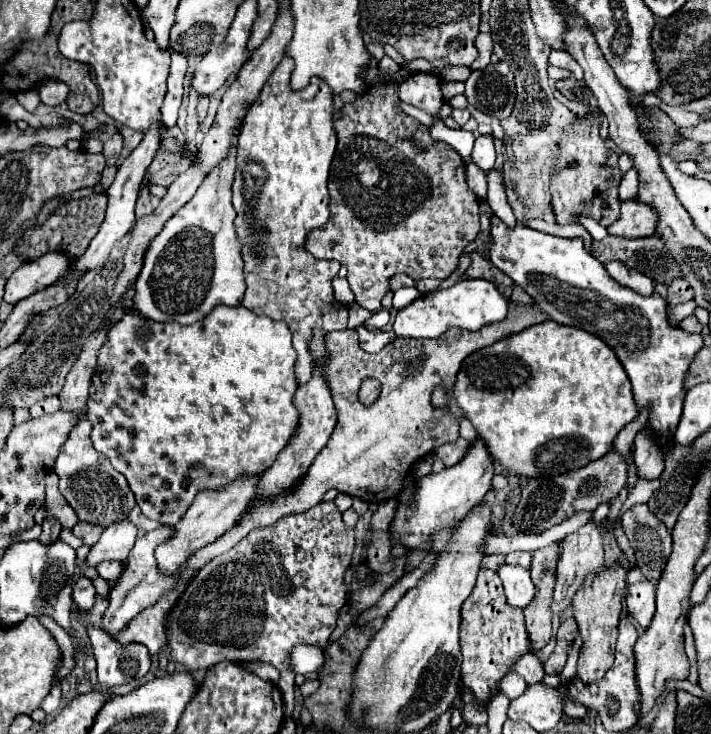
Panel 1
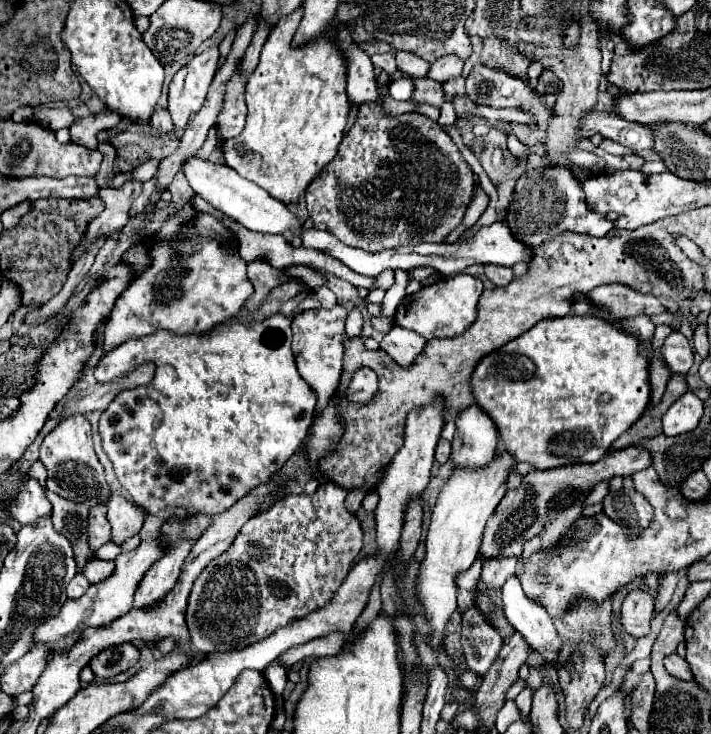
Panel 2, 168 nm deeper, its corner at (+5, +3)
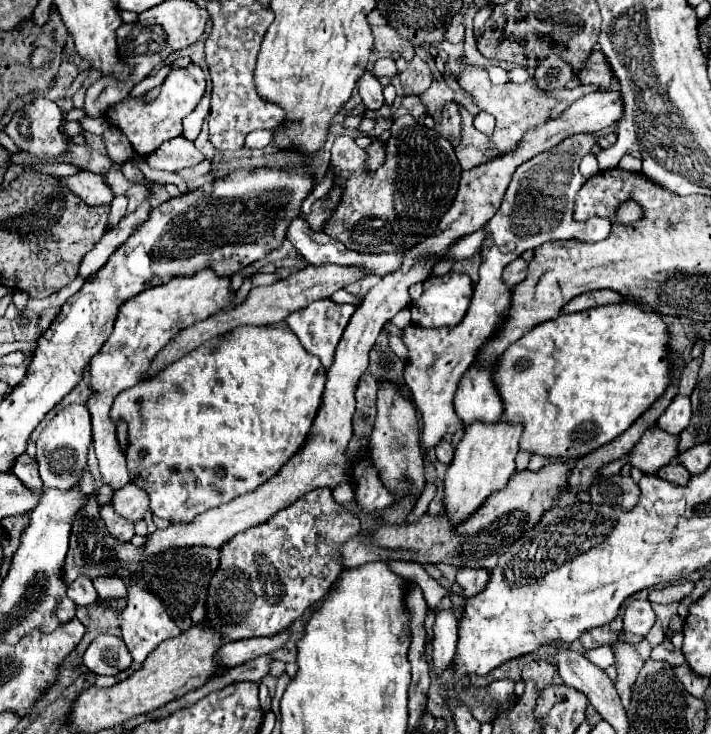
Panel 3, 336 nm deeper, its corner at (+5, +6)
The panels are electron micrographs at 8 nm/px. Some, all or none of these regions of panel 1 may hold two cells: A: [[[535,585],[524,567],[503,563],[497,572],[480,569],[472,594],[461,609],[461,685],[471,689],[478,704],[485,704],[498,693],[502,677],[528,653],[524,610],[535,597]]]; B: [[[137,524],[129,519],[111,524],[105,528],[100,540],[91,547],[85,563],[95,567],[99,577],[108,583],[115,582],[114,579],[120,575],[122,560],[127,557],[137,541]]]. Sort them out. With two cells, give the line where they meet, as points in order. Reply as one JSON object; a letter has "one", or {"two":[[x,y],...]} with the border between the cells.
{"A":{"two":[[497,572],[502,583],[502,590],[506,601],[516,609],[523,610]]},"B":{"two":[[122,559],[105,559],[95,567]]}}

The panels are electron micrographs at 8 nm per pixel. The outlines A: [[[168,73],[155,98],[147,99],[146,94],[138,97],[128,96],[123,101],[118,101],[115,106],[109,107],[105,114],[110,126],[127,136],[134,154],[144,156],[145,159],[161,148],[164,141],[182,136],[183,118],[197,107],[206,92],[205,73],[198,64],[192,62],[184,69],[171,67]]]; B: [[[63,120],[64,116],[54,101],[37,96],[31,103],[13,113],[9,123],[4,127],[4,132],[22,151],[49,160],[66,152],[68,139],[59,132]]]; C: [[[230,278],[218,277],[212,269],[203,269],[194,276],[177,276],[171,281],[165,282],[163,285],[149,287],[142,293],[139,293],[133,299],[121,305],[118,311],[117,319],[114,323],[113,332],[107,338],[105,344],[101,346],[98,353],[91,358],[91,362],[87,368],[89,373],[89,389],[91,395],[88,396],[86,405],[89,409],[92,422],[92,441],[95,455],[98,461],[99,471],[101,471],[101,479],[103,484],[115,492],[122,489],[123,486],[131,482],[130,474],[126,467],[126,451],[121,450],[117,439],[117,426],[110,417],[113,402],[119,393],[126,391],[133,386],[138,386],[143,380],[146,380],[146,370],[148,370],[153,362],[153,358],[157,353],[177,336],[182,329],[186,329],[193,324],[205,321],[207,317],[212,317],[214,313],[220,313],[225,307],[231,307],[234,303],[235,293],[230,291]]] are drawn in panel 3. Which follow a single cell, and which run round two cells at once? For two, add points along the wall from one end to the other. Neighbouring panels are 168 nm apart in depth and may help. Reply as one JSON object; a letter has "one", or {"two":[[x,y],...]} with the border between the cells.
{"A":"one","B":"one","C":"one"}

